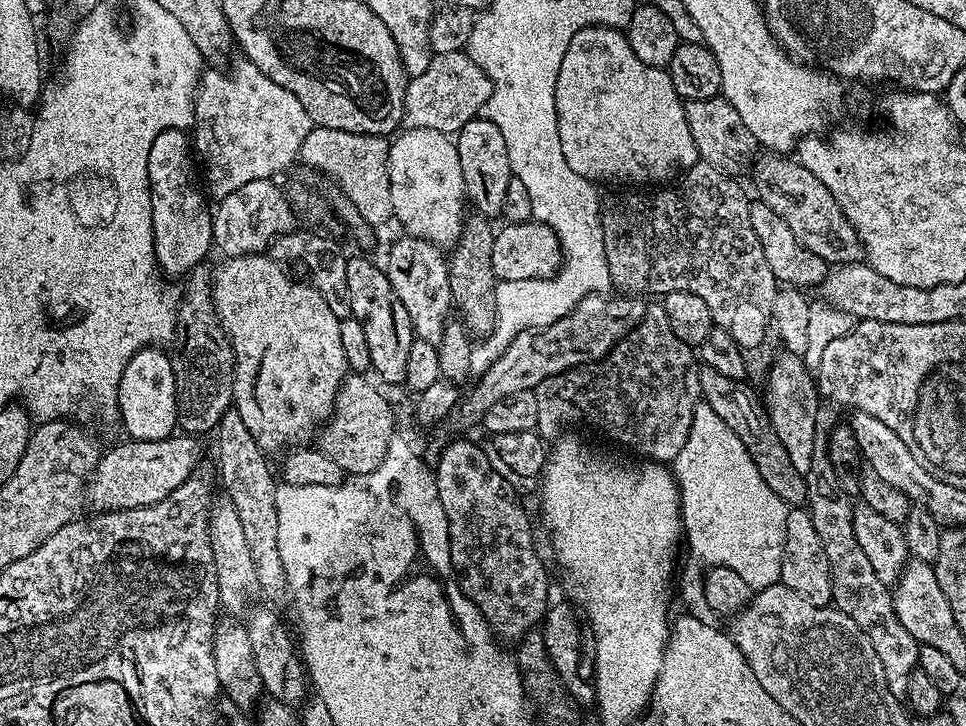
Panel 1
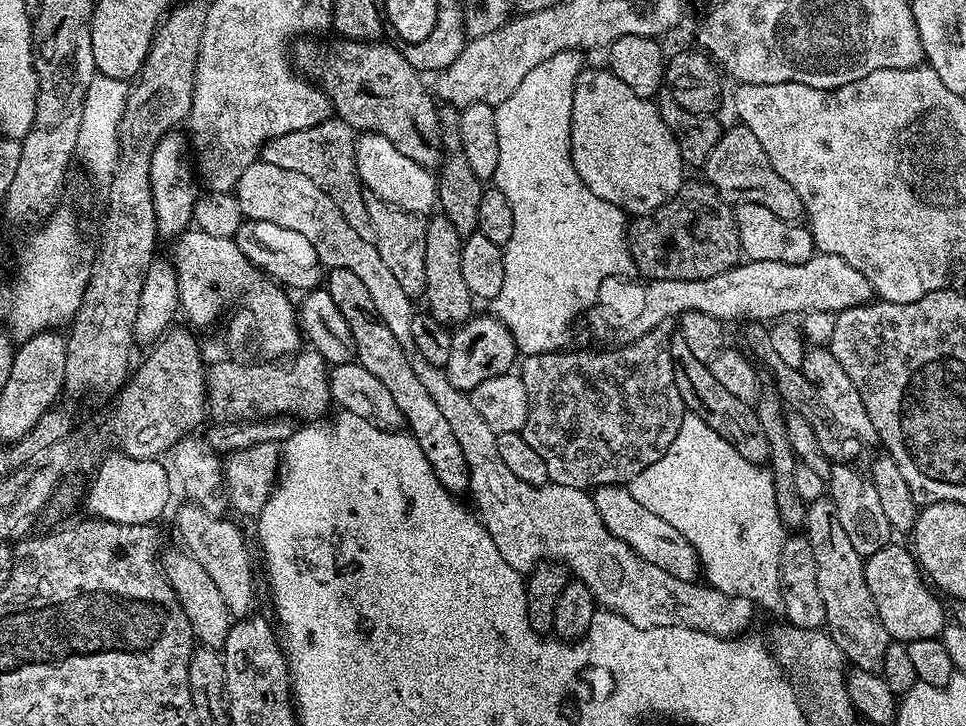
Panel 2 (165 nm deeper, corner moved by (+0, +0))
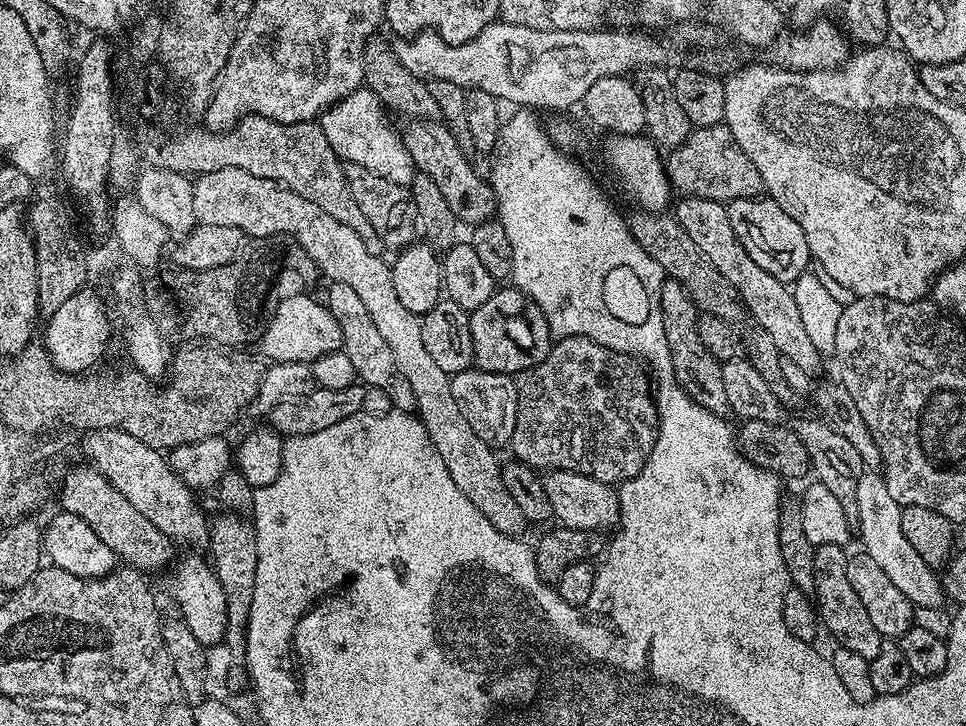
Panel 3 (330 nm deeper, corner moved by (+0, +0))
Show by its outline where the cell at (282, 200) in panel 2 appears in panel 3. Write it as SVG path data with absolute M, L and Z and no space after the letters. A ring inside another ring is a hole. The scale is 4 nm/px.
M219 168L199 173L192 185L192 193L194 214L200 224L232 226L242 230L248 238L277 234L292 236L301 253L311 263L313 260L328 275L329 281L342 282L358 293L370 318L374 318L374 326L378 326L382 338L386 338L386 346L390 346L398 370L406 382L410 382L410 390L414 390L419 423L423 424L425 437L432 443L432 448L438 450L440 462L448 471L448 479L462 490L473 509L488 523L508 536L520 534L526 528L526 521L514 498L510 498L510 490L506 490L502 482L501 461L496 461L493 445L482 442L482 438L470 430L470 422L462 418L462 410L458 410L458 402L454 402L449 373L443 372L431 360L422 342L421 317L399 301L391 267L386 262L384 265L385 257L366 250L366 242L362 242L350 226L338 222L338 218L330 218L330 214L318 210L314 202L294 194L277 181L258 178L246 170Z

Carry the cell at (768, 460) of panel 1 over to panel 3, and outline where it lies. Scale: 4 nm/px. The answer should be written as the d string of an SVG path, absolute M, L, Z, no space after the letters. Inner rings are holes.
M665 279L661 291L664 293L664 324L667 325L668 340L671 340L675 357L673 378L690 398L694 398L694 402L698 402L698 406L710 410L716 416L727 417L732 407L726 398L726 385L722 383L721 361L716 360L710 350L706 350L706 345L698 335L701 313L696 307L696 301L690 298L683 286L670 279Z

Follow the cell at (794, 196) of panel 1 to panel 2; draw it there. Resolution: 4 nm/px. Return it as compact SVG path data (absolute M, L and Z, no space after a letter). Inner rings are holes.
M733 123L733 128L725 127L720 133L718 146L710 150L708 160L702 165L702 176L707 183L714 186L716 193L729 204L757 204L766 206L766 210L778 214L783 220L799 221L804 216L804 207L794 194L794 186L770 166L770 158L766 158L766 150L762 150L762 142L754 138L754 130L745 124Z

